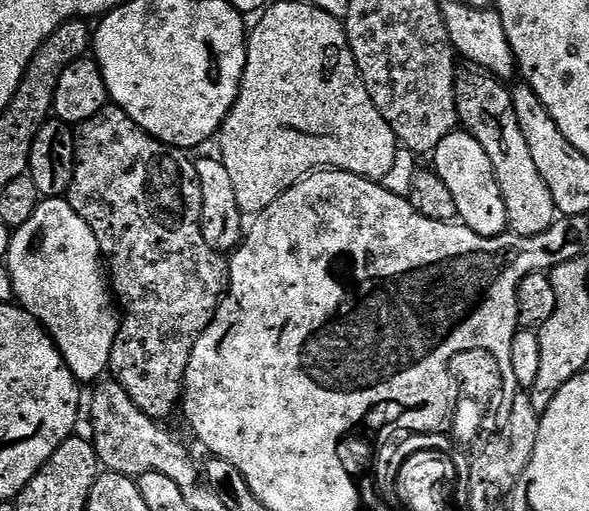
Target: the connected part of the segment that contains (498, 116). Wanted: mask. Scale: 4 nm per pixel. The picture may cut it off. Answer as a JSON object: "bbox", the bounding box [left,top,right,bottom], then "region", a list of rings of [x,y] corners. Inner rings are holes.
{"bbox":[456,69,558,236],"region":[[[468,69],[456,80],[456,113],[459,124],[468,134],[474,136],[491,159],[495,179],[502,193],[507,209],[511,234],[518,236],[540,236],[558,217],[549,186],[542,180],[538,167],[530,154],[526,137],[518,124],[513,108],[511,90],[501,80],[488,72]]]}

